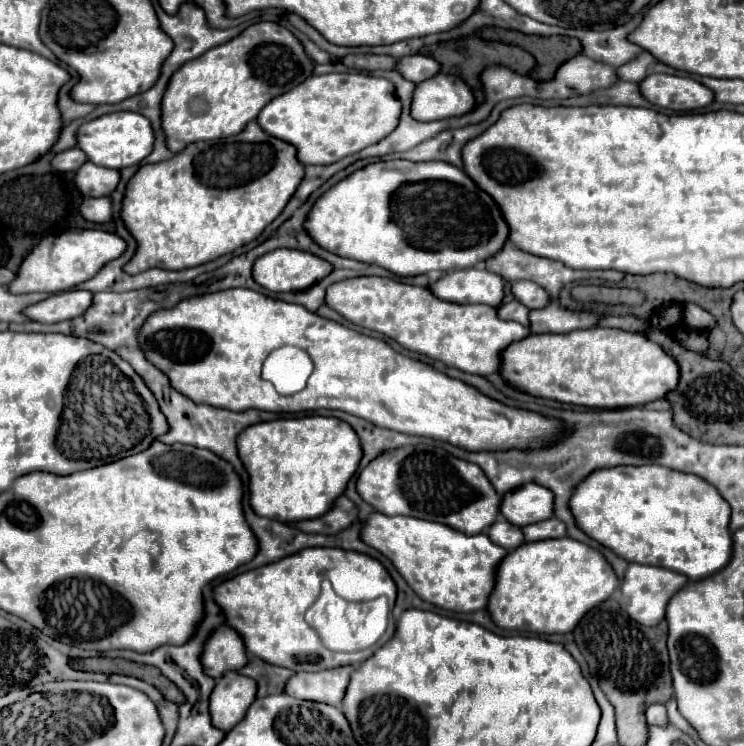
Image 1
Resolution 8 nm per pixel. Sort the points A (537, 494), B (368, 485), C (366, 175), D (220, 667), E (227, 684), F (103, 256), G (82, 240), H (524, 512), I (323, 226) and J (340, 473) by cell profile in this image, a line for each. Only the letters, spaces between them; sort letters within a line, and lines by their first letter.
A H
B
C I
D
E
F G
J

